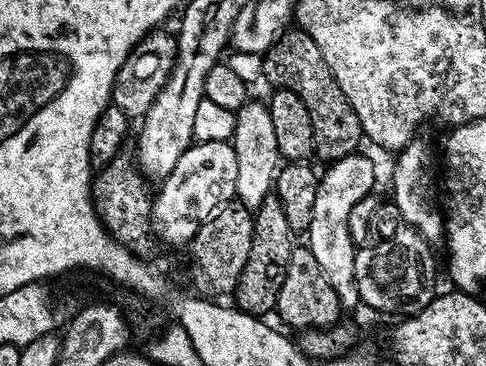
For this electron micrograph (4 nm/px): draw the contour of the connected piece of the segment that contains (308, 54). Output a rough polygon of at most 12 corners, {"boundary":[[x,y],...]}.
{"boundary":[[289,29],[262,56],[276,89],[302,97],[314,155],[355,155],[358,113],[308,32]]}

